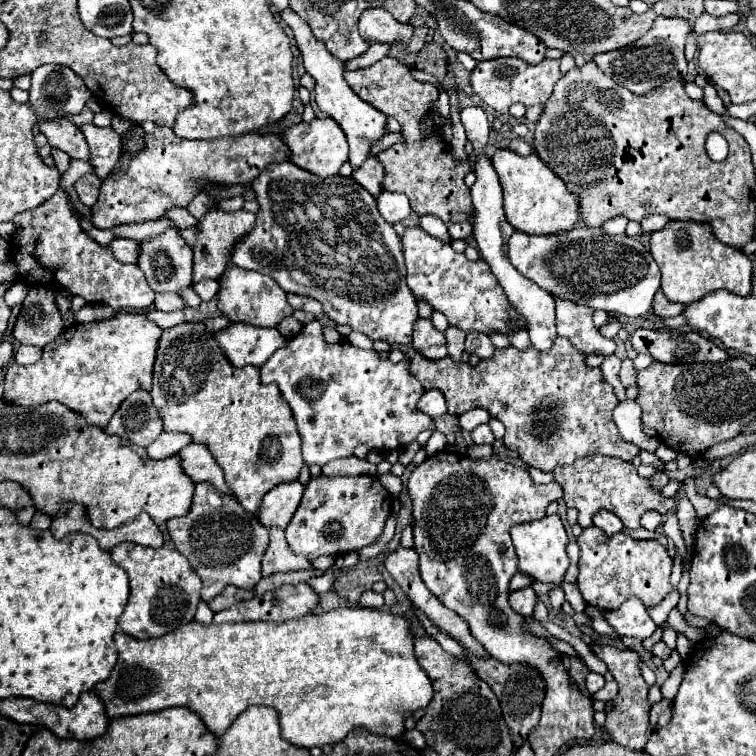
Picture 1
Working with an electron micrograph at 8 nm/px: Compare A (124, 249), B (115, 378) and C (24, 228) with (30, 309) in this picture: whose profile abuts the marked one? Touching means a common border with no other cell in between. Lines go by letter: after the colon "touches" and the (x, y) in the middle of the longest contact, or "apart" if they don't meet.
A: apart
B: touches (54, 339)
C: touches (42, 284)

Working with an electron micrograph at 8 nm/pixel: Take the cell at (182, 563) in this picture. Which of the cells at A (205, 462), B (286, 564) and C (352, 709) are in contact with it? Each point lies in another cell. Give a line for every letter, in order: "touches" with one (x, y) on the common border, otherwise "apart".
A: apart
B: apart
C: touches (153, 637)

